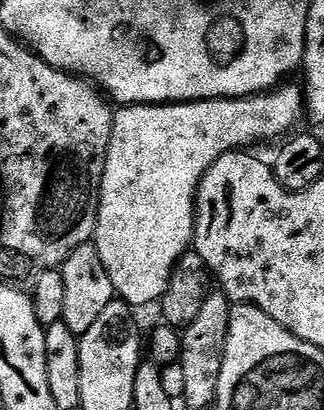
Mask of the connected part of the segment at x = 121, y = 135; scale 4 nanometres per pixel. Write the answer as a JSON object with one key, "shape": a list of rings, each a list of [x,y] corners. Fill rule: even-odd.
{"shape":[[[257,96],[236,97],[220,101],[187,101],[185,103],[171,103],[169,105],[127,105],[119,108],[114,115],[112,127],[112,139],[106,156],[106,170],[102,176],[102,191],[98,195],[98,226],[94,228],[92,244],[100,251],[100,259],[108,271],[108,275],[114,284],[115,294],[131,307],[138,305],[150,305],[161,302],[162,297],[170,288],[170,279],[174,275],[174,268],[178,266],[178,260],[188,252],[194,240],[194,206],[198,195],[198,184],[202,182],[202,176],[216,163],[216,159],[223,157],[225,153],[245,150],[254,147],[262,137],[266,129],[266,117],[262,114],[262,105]]]}

